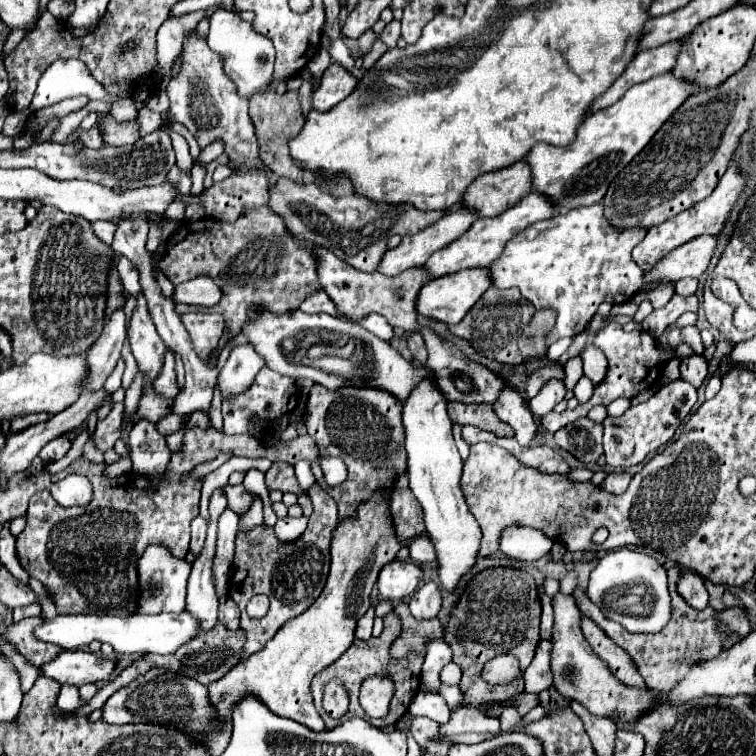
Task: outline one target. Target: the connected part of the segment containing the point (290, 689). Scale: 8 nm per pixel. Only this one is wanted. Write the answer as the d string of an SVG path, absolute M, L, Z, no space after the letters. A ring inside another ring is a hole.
M375 494L375 498L359 506L357 520L347 520L337 526L331 542L331 572L327 586L315 604L287 622L259 654L239 662L221 680L209 684L209 698L221 718L231 720L231 706L235 706L245 692L255 692L271 712L291 718L315 732L327 730L323 718L313 706L309 684L319 670L335 662L351 646L355 638L355 622L369 608L369 594L377 582L379 570L395 560L395 554L401 548L391 522L389 502L389 496Z

